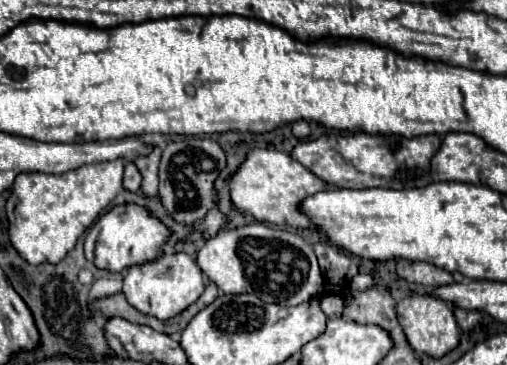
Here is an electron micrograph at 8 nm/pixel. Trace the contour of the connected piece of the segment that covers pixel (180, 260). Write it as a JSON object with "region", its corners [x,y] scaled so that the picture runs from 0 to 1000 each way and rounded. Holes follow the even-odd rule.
{"region":[[[351,688],[351,693],[323,693],[304,715],[249,737],[241,803],[249,808],[252,830],[260,841],[268,841],[272,852],[327,879],[327,874],[359,858],[371,836],[379,836],[398,808],[402,786],[406,786],[406,770],[402,770],[398,737],[387,726],[387,715],[375,699]],[[327,737],[335,742],[335,759],[323,759],[323,764],[308,759],[312,742],[327,742]]]}

